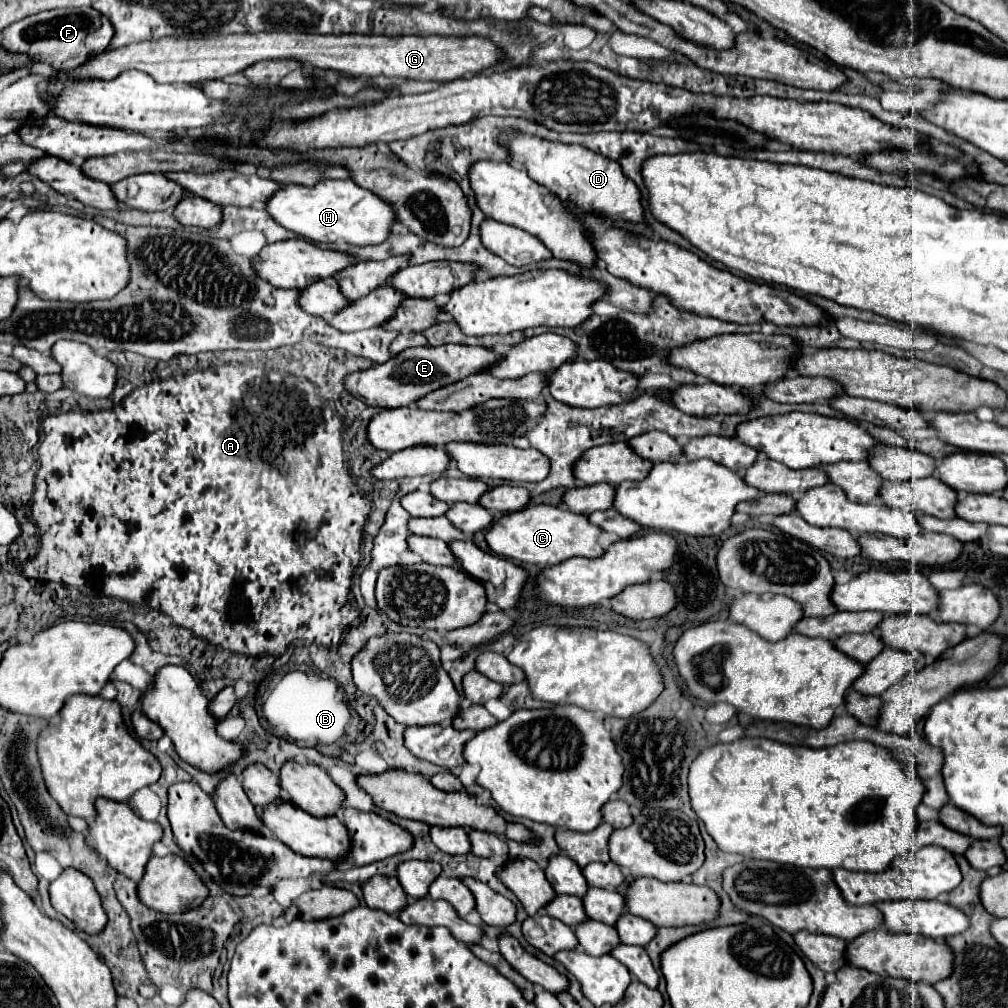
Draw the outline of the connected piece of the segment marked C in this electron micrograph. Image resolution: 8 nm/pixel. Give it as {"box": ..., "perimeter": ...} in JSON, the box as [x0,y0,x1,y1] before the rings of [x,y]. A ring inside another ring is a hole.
{"box":[485,504,603,568],"perimeter":[[[531,504],[525,506],[523,510],[505,514],[499,520],[495,520],[493,526],[485,530],[485,540],[497,556],[505,556],[511,560],[537,564],[545,568],[545,566],[555,566],[573,556],[585,556],[585,558],[601,556],[603,548],[597,542],[599,532],[601,530],[593,526],[587,520],[587,516],[569,512],[561,506]]]}

